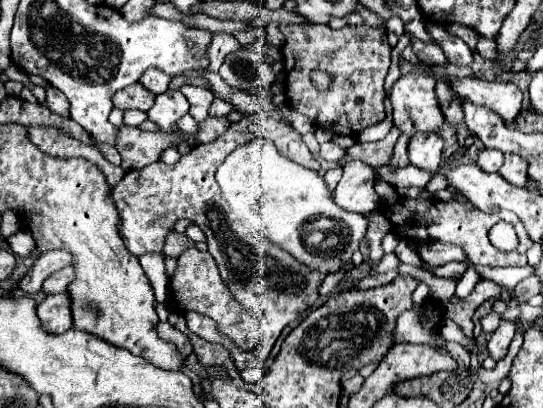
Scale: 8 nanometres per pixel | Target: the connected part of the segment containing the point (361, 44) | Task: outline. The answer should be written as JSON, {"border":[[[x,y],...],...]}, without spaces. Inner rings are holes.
{"border":[[[280,24],[280,30],[286,38],[282,48],[286,68],[284,86],[292,108],[312,118],[318,126],[348,136],[358,136],[364,128],[386,118],[384,78],[390,68],[392,47],[385,28],[346,25],[332,29],[324,24]],[[316,68],[332,76],[332,84],[326,92],[316,90],[312,84],[312,70]]]}

